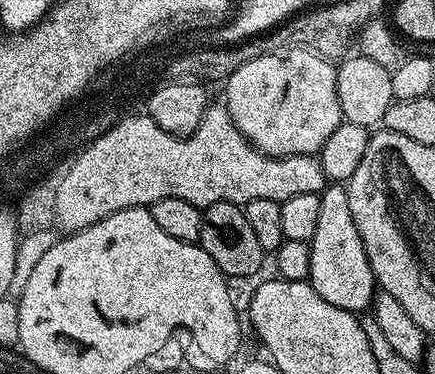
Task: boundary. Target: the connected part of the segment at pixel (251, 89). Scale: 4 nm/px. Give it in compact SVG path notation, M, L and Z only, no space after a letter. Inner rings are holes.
M296 48L270 52L247 60L223 83L223 105L229 109L235 128L255 149L272 158L292 154L316 155L343 121L337 95L337 66Z

